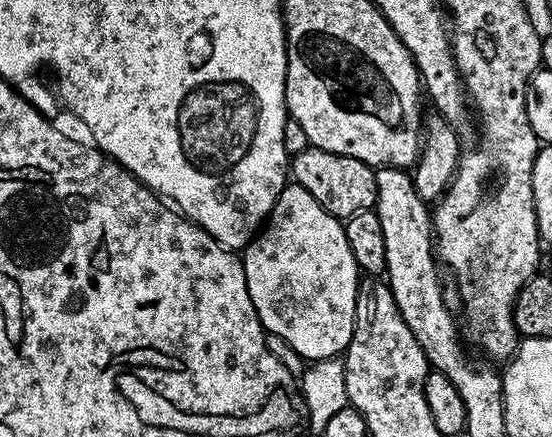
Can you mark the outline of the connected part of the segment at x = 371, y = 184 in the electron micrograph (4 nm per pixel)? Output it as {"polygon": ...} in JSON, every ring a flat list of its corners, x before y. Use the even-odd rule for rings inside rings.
{"polygon":[[308,146,291,160,291,176,315,202,338,218,348,218,372,209,377,203,375,171,370,165,343,154,331,154,321,148]]}

